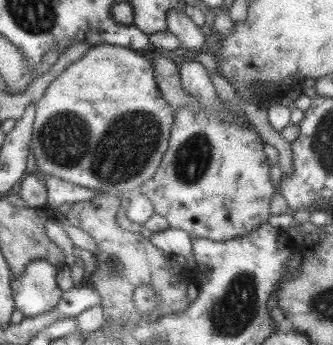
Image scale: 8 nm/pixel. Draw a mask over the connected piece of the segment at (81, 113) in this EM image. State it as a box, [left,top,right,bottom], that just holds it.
[29,43,175,195]

